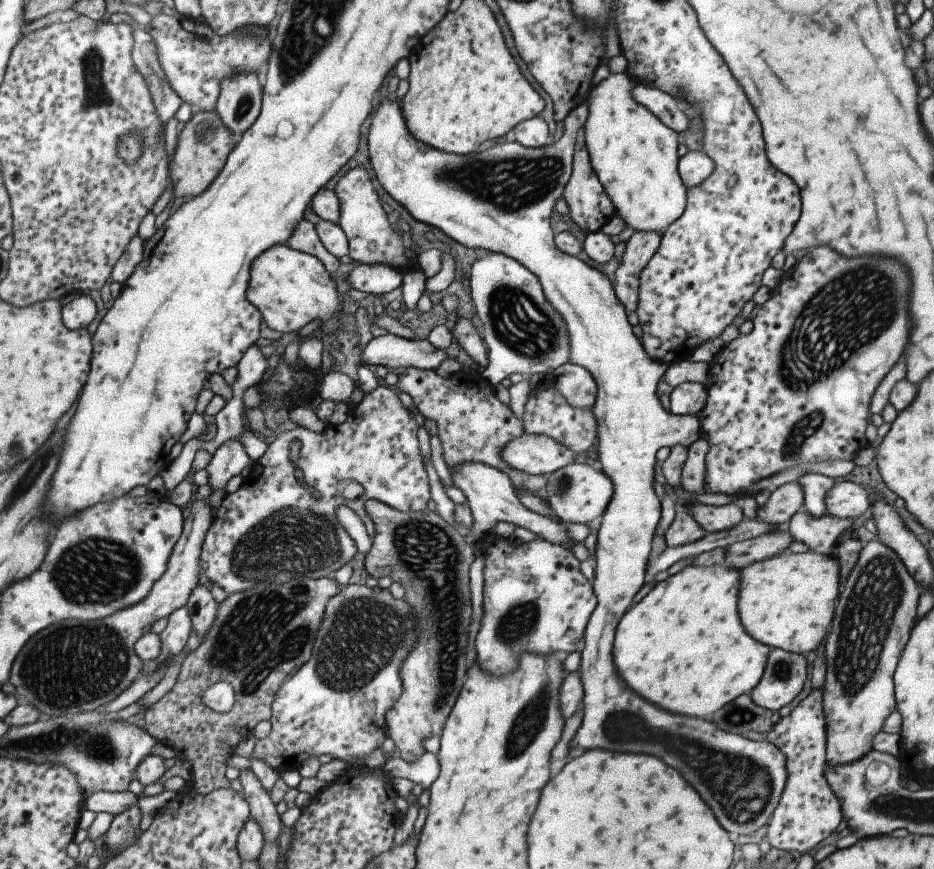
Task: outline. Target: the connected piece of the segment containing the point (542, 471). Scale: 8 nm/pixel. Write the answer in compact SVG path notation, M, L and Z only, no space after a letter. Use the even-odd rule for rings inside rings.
M523 432L516 439L508 440L498 454L511 469L546 476L577 459L576 453L560 444L547 437Z

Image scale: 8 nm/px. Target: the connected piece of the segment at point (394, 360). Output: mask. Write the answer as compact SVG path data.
M386 333L369 340L358 364L382 365L387 368L415 367L435 371L445 358L445 351L433 347L427 339L404 339L396 334Z

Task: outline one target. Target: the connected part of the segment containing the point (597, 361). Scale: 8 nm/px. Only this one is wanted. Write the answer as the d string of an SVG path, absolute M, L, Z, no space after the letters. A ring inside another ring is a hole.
M395 101L383 102L377 108L377 112L371 116L371 126L367 134L369 162L385 192L401 204L415 220L439 228L441 232L450 236L461 246L473 249L484 248L490 253L505 255L530 270L538 278L545 300L561 314L567 326L570 348L568 362L585 368L595 381L596 397L591 412L596 422L596 459L601 464L602 473L611 481L612 493L607 506L596 522L596 544L592 555L594 573L591 582L596 601L582 632L583 649L580 651L578 667L584 692L580 706L583 722L577 729L571 746L573 748L579 746L585 750L607 748L615 752L643 752L643 754L653 754L657 758L663 758L665 764L671 764L671 768L679 770L683 778L687 778L687 782L695 788L699 796L703 794L703 802L709 806L717 822L721 822L723 830L727 830L729 834L745 836L761 828L776 809L788 775L786 756L782 750L767 740L751 741L745 736L727 734L699 718L685 718L679 714L669 714L649 704L647 700L643 702L643 698L637 694L631 694L625 682L617 676L617 670L611 660L611 642L614 641L613 634L615 634L619 619L630 608L633 596L647 581L644 573L652 555L652 536L661 516L660 500L653 492L653 483L659 478L660 466L656 460L656 452L661 447L671 448L679 443L688 447L701 434L700 422L695 415L674 415L661 407L658 396L655 394L655 387L657 380L664 375L668 366L661 361L654 361L633 335L632 326L627 321L627 312L618 302L607 276L576 257L563 254L554 245L554 236L549 227L551 210L553 210L553 204L562 198L564 186L569 180L572 171L575 132L583 126L586 116L586 102L570 110L563 123L563 134L557 141L549 142L547 145L531 148L521 146L517 141L505 142L505 144L496 143L493 148L487 150L485 156L479 156L479 154L453 156L453 154L433 150L417 142L415 138L411 138L400 106ZM431 170L449 170L451 178L445 184L443 180L439 180L439 174ZM465 170L473 170L473 176L465 174ZM717 752L719 752L719 794L717 794Z

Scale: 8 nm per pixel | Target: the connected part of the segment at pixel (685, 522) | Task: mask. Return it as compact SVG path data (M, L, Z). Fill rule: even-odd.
M678 506L664 532L664 539L667 547L678 547L691 544L705 534L707 534L706 530L694 521L694 517Z

